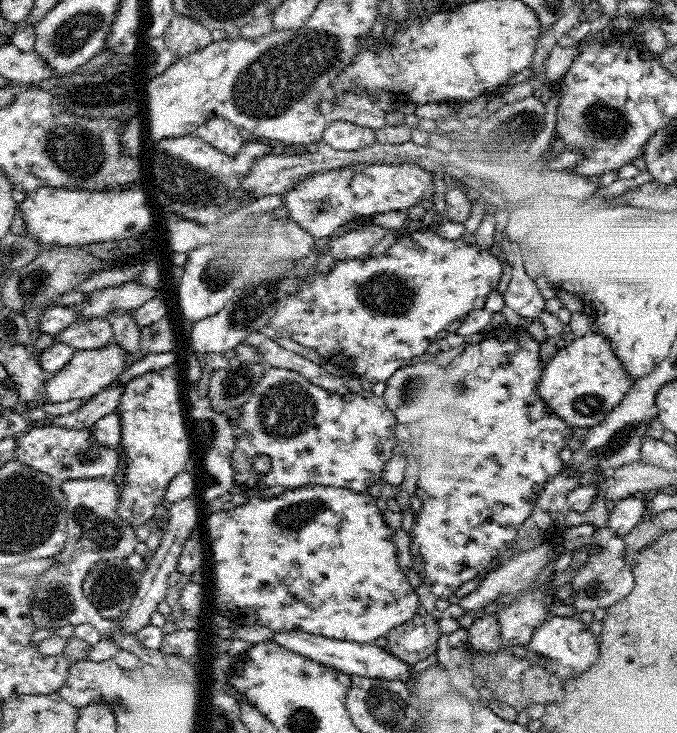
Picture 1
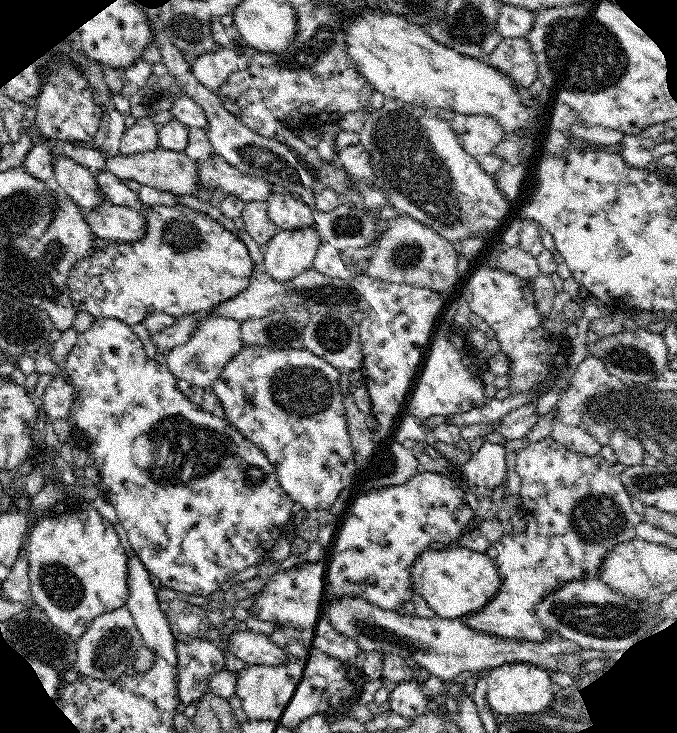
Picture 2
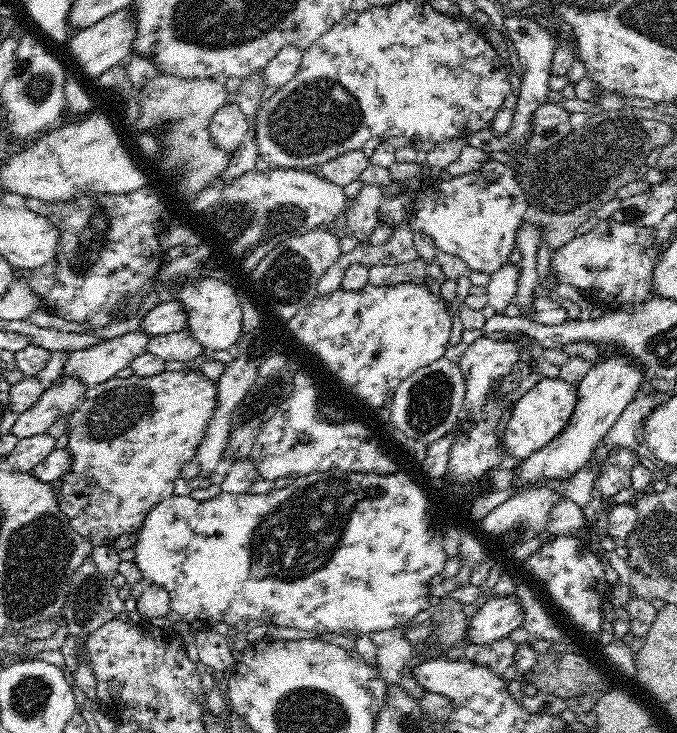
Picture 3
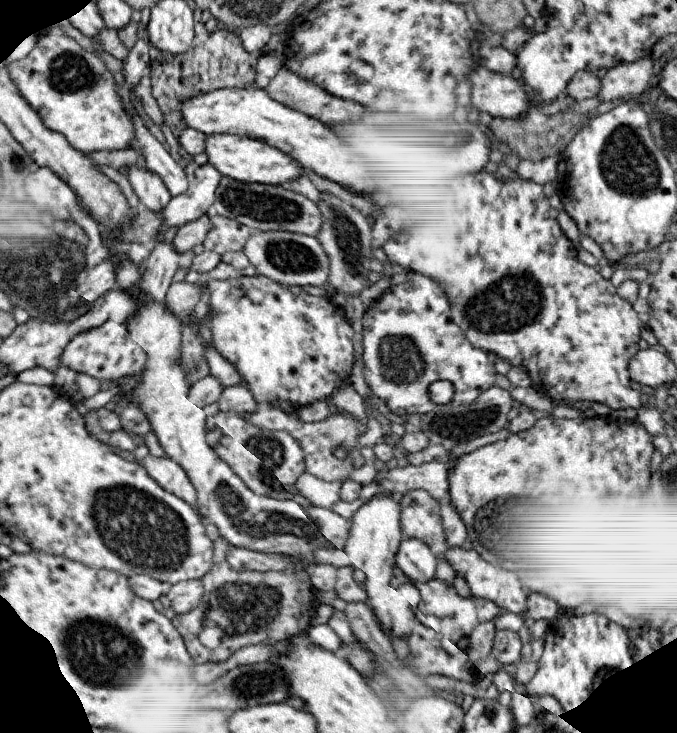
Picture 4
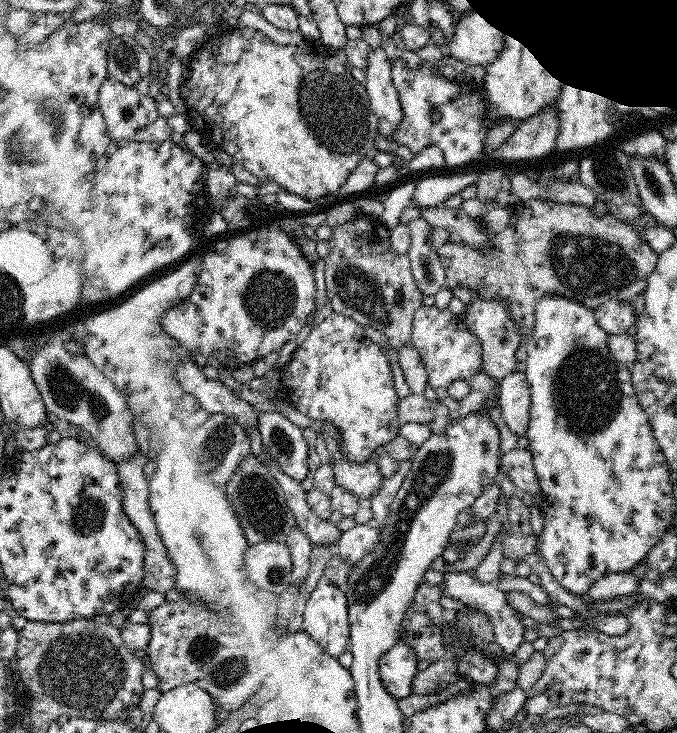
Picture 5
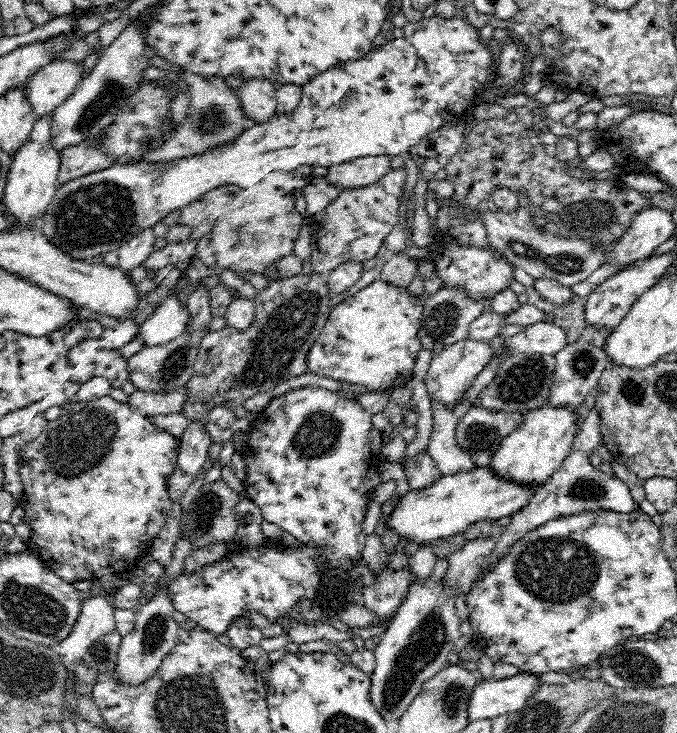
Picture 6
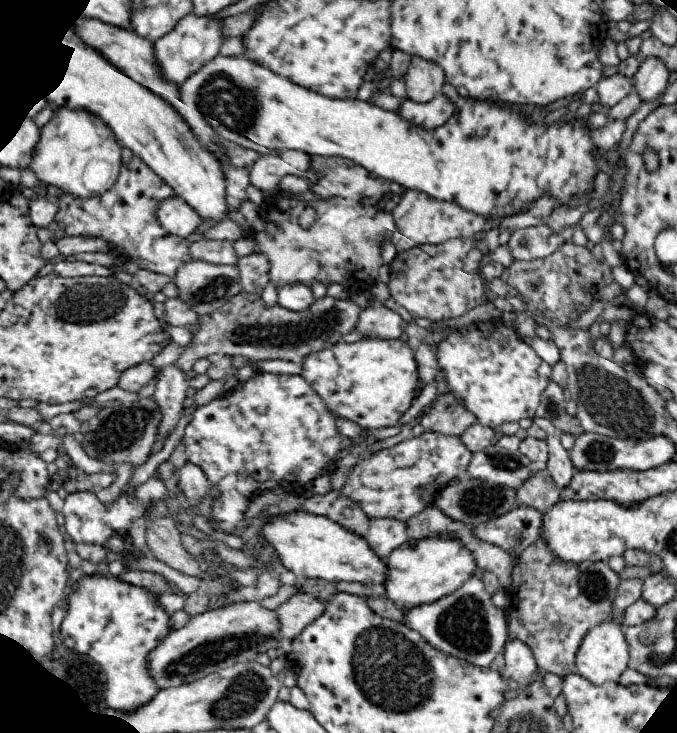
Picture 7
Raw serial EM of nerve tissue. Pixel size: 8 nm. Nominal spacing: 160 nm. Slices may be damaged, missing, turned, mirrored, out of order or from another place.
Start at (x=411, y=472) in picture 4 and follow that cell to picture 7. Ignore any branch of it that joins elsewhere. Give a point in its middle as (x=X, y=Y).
(x=170, y=394)

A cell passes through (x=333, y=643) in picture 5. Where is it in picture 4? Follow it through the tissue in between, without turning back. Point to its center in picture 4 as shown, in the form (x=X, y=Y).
(x=150, y=188)

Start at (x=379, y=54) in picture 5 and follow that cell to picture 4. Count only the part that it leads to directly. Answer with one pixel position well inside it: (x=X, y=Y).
(x=483, y=579)

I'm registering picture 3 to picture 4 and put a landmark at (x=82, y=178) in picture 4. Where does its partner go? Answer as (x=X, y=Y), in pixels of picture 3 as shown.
(x=630, y=250)

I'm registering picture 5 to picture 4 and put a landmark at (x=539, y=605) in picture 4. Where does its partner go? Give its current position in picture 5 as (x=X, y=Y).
(x=373, y=51)

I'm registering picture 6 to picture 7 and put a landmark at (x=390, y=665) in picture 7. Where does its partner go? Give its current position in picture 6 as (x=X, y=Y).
(x=559, y=569)

